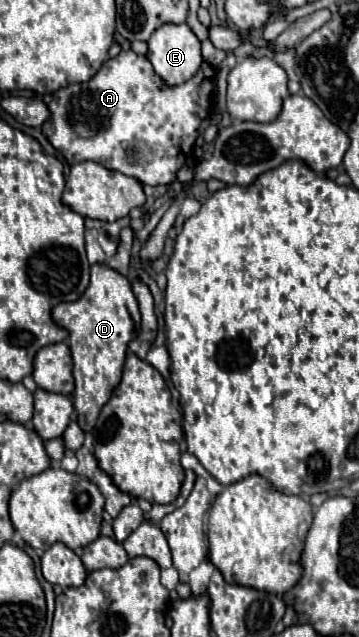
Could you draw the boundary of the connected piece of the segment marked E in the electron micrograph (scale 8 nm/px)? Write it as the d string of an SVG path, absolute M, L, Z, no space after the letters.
M188 23L160 25L148 39L146 57L166 85L178 85L192 79L204 61L200 41Z

